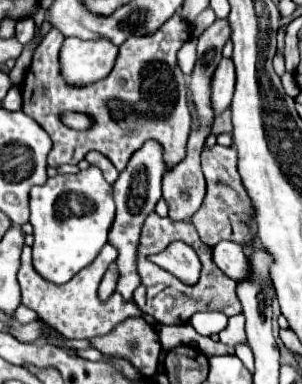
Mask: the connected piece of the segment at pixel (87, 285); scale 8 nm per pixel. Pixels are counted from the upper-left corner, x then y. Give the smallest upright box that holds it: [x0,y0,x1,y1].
[17,243,143,339]

